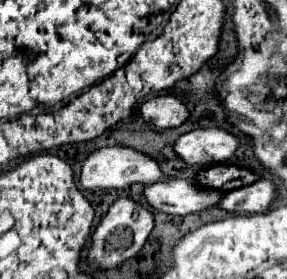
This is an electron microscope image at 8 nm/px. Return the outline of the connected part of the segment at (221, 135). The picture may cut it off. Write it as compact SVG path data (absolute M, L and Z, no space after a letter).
M208 127L208 129L194 129L178 137L174 151L184 159L188 165L218 165L226 163L240 147L240 137L230 133L228 129Z

